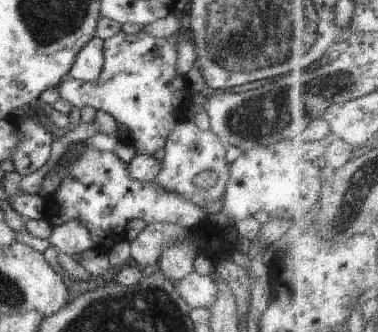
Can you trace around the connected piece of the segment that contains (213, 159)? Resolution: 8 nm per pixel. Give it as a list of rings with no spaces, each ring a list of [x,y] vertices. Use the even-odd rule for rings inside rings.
[[[188,118],[184,122],[176,124],[175,128],[168,134],[164,142],[164,156],[160,162],[160,170],[158,174],[150,180],[152,184],[160,186],[166,192],[176,192],[178,196],[186,196],[188,202],[192,202],[198,208],[206,208],[206,204],[215,202],[222,198],[223,191],[228,179],[228,166],[229,164],[224,159],[225,144],[220,142],[214,134],[210,131],[200,130],[193,124],[192,120]],[[204,170],[212,170],[218,174],[216,182],[208,188],[196,188],[190,180]]]

